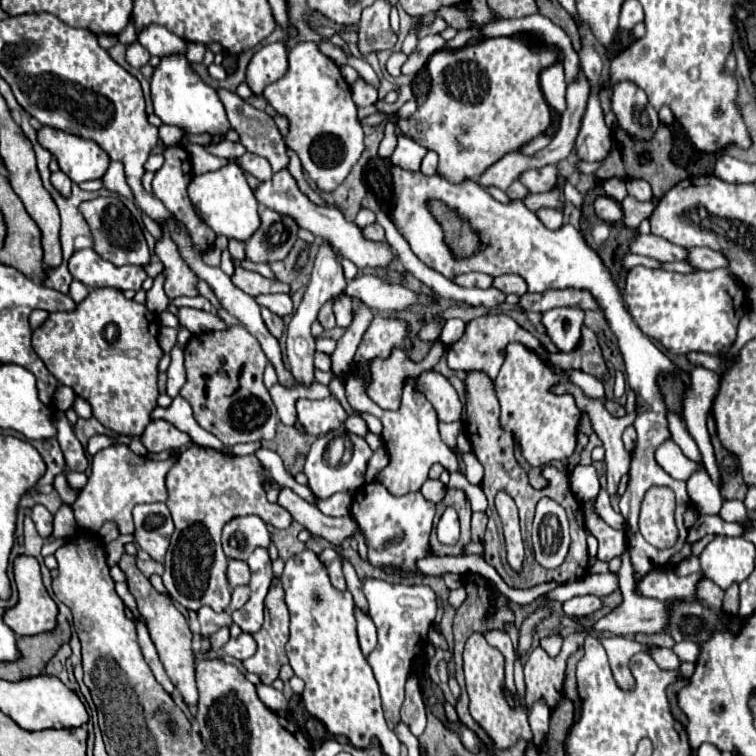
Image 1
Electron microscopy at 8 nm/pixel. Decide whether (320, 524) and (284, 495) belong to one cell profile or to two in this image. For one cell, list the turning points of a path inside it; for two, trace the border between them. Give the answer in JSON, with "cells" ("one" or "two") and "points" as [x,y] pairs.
{"cells":"one","points":[[300,508]]}

